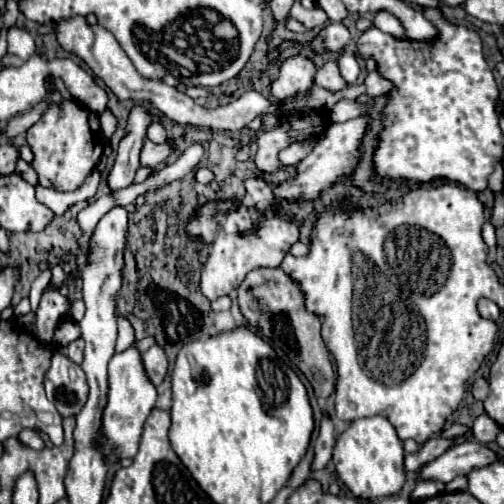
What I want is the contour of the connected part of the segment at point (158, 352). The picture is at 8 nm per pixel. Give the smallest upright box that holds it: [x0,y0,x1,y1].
[142,344,168,386]

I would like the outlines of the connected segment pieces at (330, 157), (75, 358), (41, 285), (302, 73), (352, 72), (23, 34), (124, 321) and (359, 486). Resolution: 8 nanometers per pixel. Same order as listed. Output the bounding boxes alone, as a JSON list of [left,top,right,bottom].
[[274,116,368,200],[64,338,84,364],[30,268,52,310],[272,56,316,100],[338,52,360,82],[8,27,36,61],[116,316,134,352],[332,416,406,500]]

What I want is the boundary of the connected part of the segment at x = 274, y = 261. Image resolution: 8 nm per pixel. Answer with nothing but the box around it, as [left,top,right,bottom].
[200,204,300,300]

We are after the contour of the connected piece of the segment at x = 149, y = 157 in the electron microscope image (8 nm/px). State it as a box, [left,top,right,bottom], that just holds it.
[140,140,174,168]

